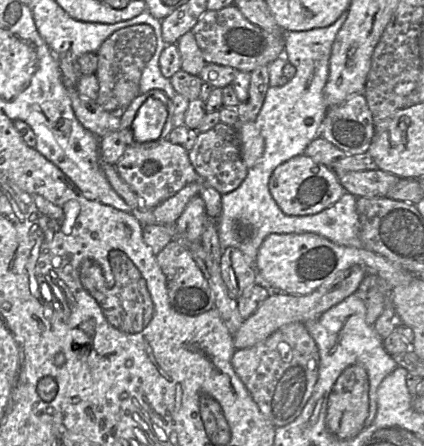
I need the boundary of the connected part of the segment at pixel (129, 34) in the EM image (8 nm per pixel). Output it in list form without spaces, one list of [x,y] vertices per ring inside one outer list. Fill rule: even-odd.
[[[134,25],[112,33],[96,52],[95,76],[99,91],[95,100],[103,110],[119,113],[140,94],[141,74],[156,49],[156,38],[149,25]]]

